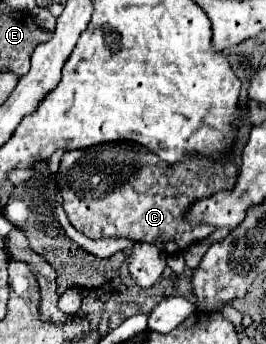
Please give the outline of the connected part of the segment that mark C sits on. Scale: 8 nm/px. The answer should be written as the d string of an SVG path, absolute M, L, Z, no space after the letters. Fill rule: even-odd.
M102 144L84 150L80 160L74 160L72 156L64 156L64 162L60 164L60 182L58 190L62 196L62 206L64 212L70 220L70 224L82 232L84 236L92 240L102 240L102 238L130 238L134 242L148 242L158 246L162 252L170 254L166 246L174 246L178 250L186 250L190 244L200 242L208 238L214 228L210 226L196 226L186 220L186 212L190 206L202 198L210 198L220 190L232 190L236 182L236 172L238 172L238 160L234 156L236 152L230 154L230 160L210 160L210 158L190 158L186 156L182 162L176 166L162 166L158 156L150 154L148 148L144 146L134 146L134 144Z

